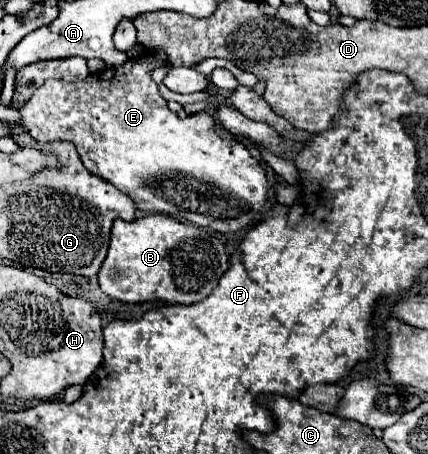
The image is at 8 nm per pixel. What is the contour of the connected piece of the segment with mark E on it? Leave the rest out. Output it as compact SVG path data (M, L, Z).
M132 58L122 66L90 74L82 82L68 84L50 80L38 88L30 102L26 102L20 110L22 126L36 142L42 144L56 140L74 142L84 168L128 194L142 212L162 212L176 220L186 220L224 234L252 228L254 214L262 212L268 202L270 186L266 170L250 156L248 148L240 140L218 136L214 130L216 120L210 114L198 112L180 120L174 112L170 112L166 100L158 92L158 86L150 80L150 72L150 66Z

